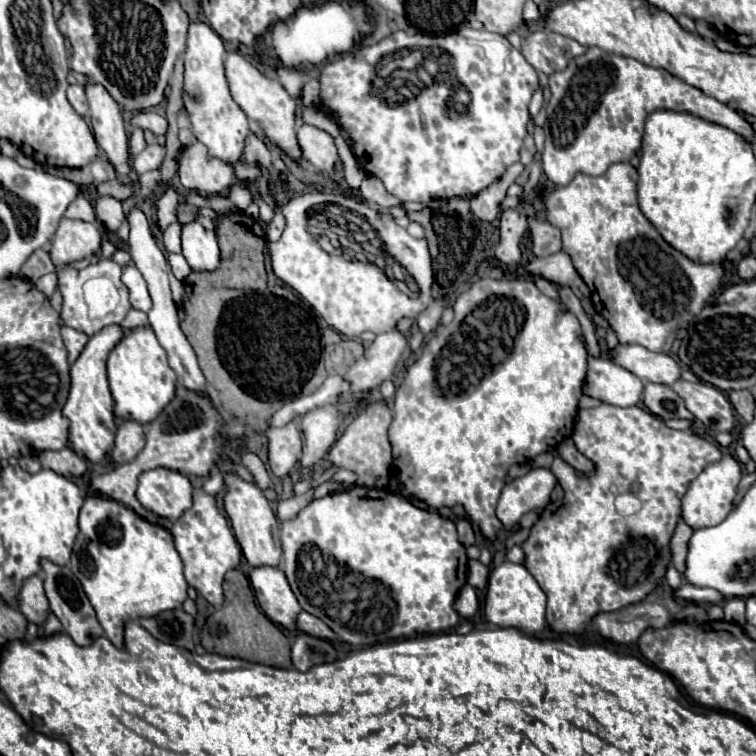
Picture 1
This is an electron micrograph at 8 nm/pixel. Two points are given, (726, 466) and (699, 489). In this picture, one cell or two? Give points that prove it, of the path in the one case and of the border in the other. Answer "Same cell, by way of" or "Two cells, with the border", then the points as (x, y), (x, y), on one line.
Same cell, by way of (719, 488), (707, 491)

